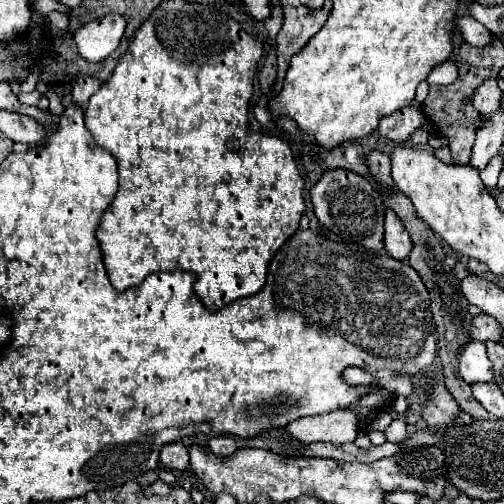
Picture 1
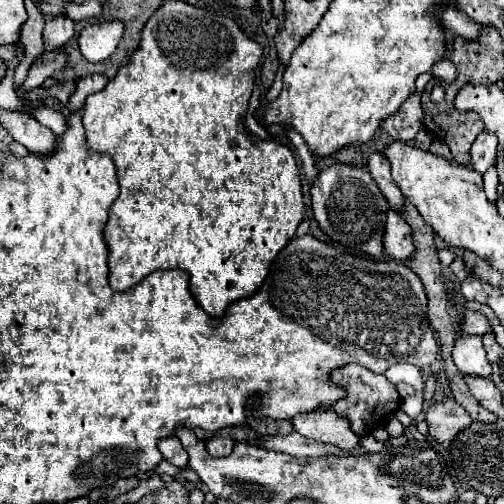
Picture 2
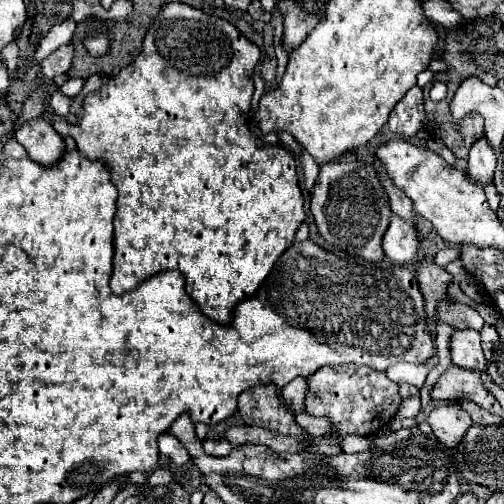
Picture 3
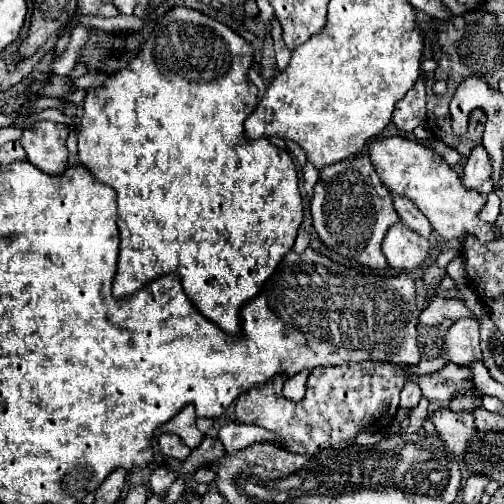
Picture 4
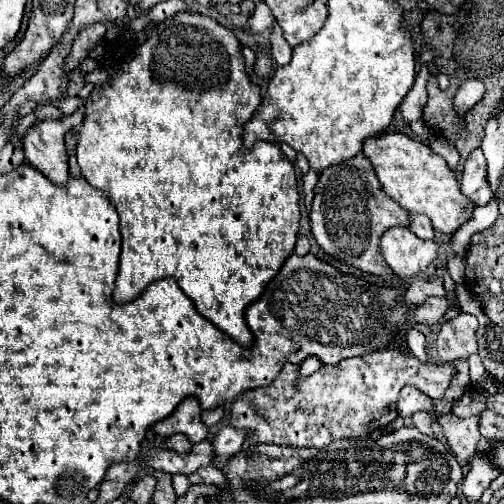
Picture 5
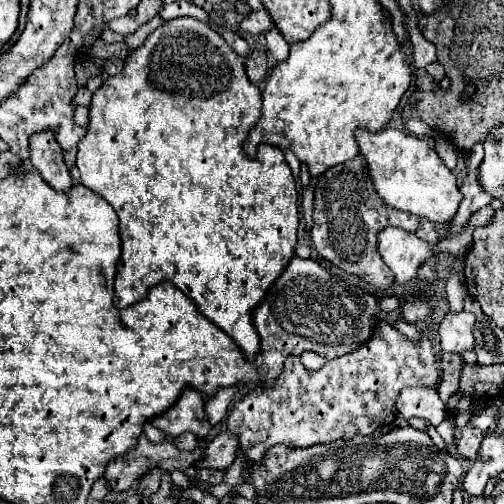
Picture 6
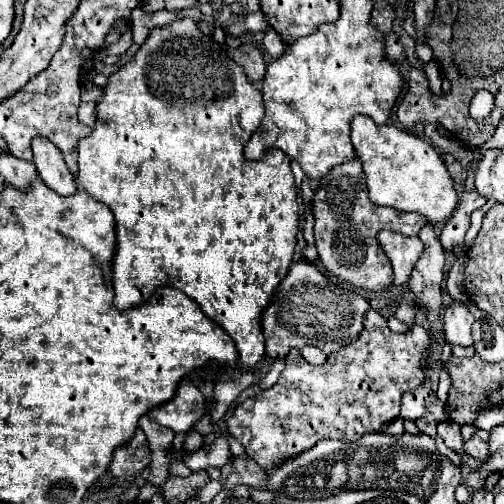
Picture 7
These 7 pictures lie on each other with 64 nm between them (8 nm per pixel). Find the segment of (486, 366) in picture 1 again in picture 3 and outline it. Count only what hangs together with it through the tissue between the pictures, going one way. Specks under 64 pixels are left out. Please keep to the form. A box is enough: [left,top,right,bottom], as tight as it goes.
[450,330,486,370]

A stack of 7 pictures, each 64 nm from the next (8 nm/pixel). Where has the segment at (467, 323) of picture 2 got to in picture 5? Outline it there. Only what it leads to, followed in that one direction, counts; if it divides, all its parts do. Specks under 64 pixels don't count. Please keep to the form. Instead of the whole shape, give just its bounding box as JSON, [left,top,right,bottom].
[414,296,460,324]

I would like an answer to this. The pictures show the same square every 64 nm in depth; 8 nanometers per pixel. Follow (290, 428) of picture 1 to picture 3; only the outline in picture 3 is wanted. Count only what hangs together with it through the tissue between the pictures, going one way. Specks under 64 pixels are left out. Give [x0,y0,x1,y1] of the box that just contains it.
[296,410,372,454]

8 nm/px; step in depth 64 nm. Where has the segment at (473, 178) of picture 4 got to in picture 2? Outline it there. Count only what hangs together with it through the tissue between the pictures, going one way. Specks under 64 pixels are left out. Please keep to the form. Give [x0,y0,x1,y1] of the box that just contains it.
[470,130,498,174]

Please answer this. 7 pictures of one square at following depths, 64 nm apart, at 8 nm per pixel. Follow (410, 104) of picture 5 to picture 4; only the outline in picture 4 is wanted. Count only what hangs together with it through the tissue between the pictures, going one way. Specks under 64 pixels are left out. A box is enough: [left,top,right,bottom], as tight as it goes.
[392,78,426,132]

